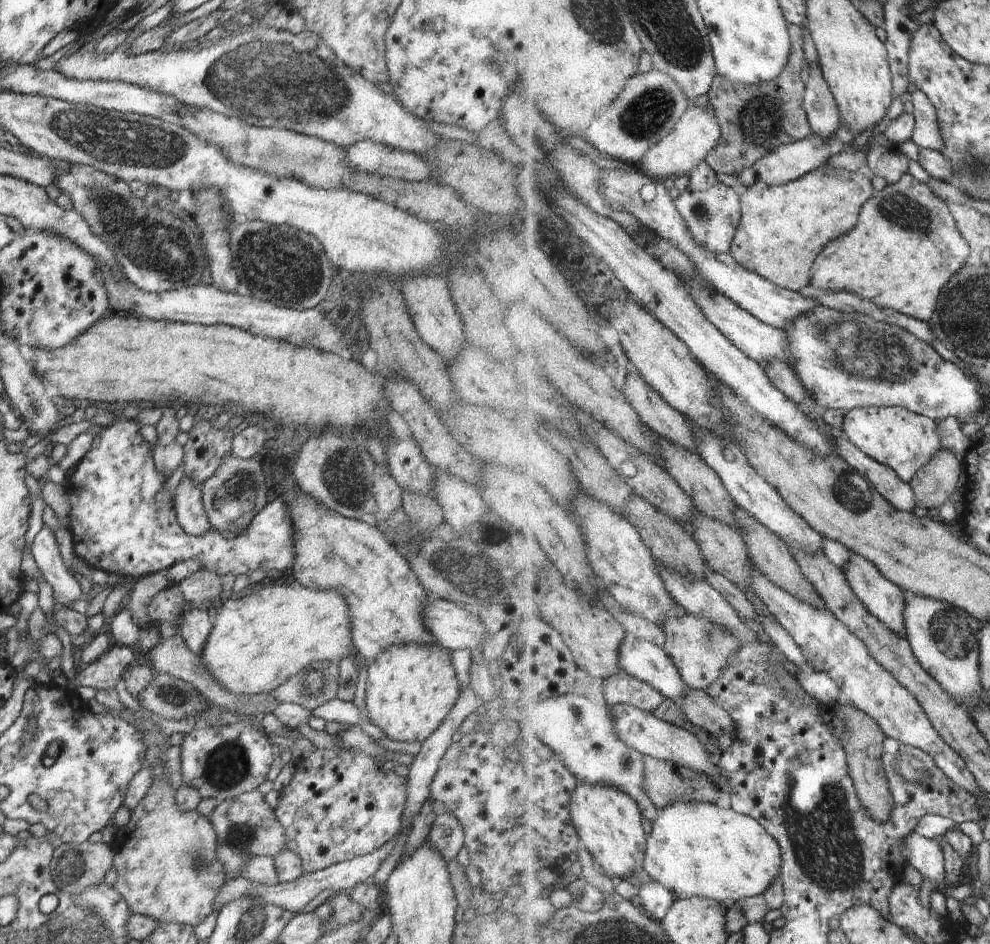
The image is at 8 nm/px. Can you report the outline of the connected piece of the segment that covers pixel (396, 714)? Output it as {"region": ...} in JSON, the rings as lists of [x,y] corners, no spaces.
{"region":[[[393,645],[367,666],[367,719],[388,739],[398,742],[426,741],[457,704],[459,685],[450,650],[436,645]]]}

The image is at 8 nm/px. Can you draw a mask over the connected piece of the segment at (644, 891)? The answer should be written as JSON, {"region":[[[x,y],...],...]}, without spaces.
{"region":[[[659,881],[652,882],[641,889],[639,897],[642,908],[648,916],[656,921],[664,921],[672,906],[677,902],[677,897]]]}

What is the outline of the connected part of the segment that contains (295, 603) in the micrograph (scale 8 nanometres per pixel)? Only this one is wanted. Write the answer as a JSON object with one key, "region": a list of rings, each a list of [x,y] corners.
{"region":[[[290,582],[266,584],[256,594],[226,601],[214,618],[200,658],[226,691],[253,696],[270,693],[306,670],[337,664],[348,656],[356,654],[345,598],[333,589],[308,589]]]}

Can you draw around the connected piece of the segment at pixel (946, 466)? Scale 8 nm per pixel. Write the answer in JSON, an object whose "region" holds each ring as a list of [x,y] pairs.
{"region":[[[947,447],[927,466],[924,466],[912,482],[917,505],[922,510],[939,509],[960,488],[963,464]]]}

